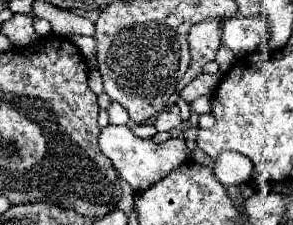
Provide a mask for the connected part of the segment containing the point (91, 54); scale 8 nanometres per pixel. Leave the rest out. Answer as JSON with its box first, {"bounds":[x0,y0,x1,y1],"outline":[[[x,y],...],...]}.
{"bounds":[69,35,97,67],"outline":[[[69,35],[69,39],[71,39],[71,43],[73,43],[77,49],[81,49],[81,53],[87,57],[87,63],[89,63],[91,67],[97,67],[97,57],[95,57],[97,45],[95,45],[95,39],[93,39],[93,37],[85,37],[85,35]]]}

